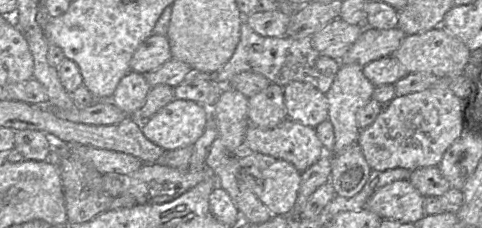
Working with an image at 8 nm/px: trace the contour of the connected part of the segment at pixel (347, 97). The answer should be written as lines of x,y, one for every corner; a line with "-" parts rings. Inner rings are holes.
358,64
340,66
330,89
325,94
328,102
328,119
334,127
335,142
332,156
357,143
360,134
357,113
372,99
374,89
375,86
365,77
362,66

